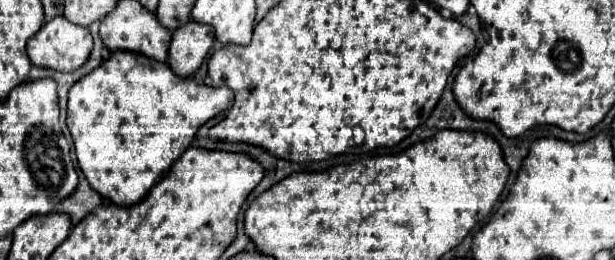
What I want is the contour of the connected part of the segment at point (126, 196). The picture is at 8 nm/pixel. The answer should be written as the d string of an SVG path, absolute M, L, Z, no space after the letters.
M112 53L98 69L80 79L68 93L68 129L74 139L78 165L90 187L118 207L140 203L172 167L172 163L190 147L196 131L208 119L226 111L232 105L230 89L214 89L198 85L194 79L182 79L172 73L166 63L156 63L138 53Z

